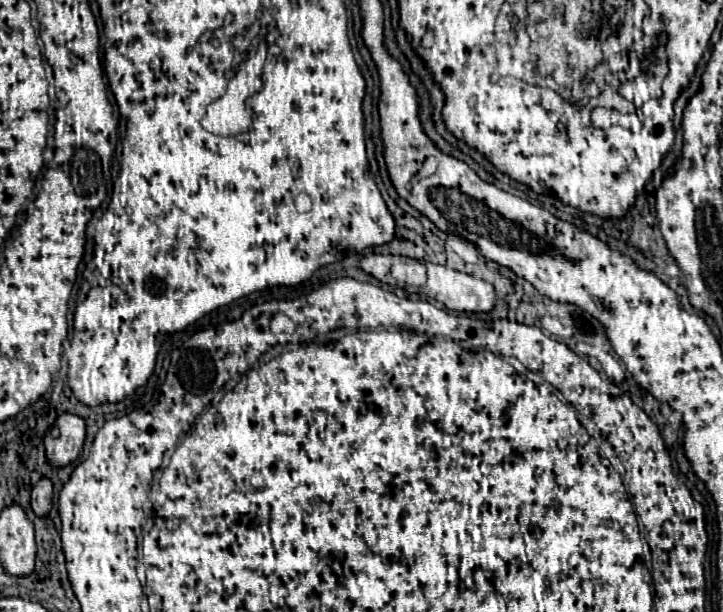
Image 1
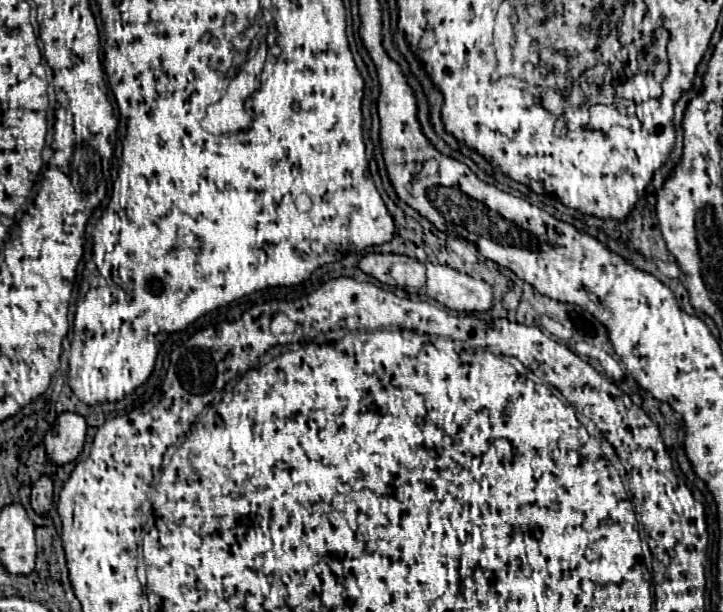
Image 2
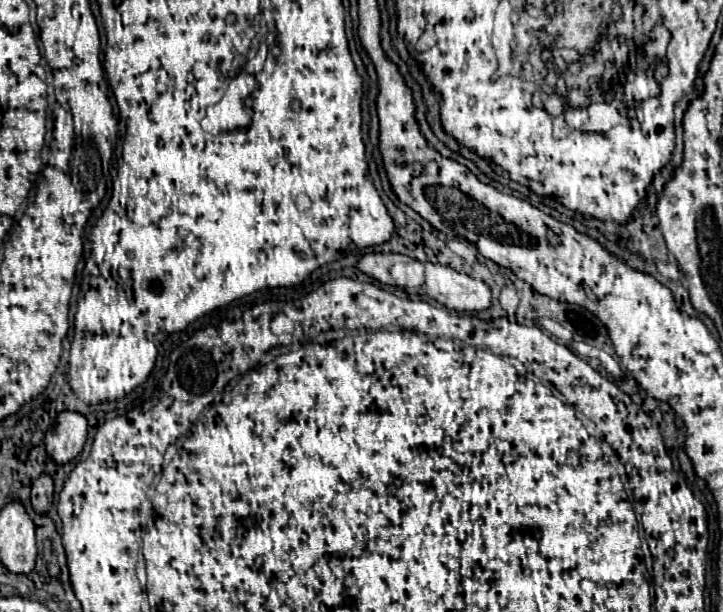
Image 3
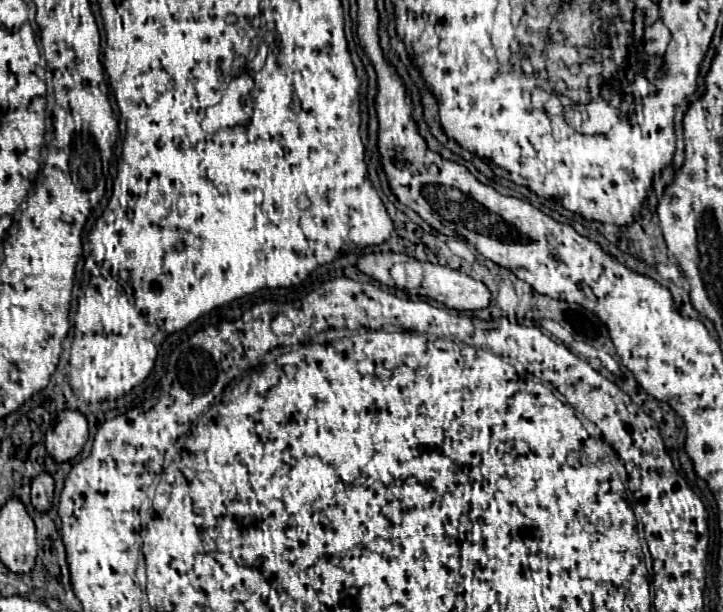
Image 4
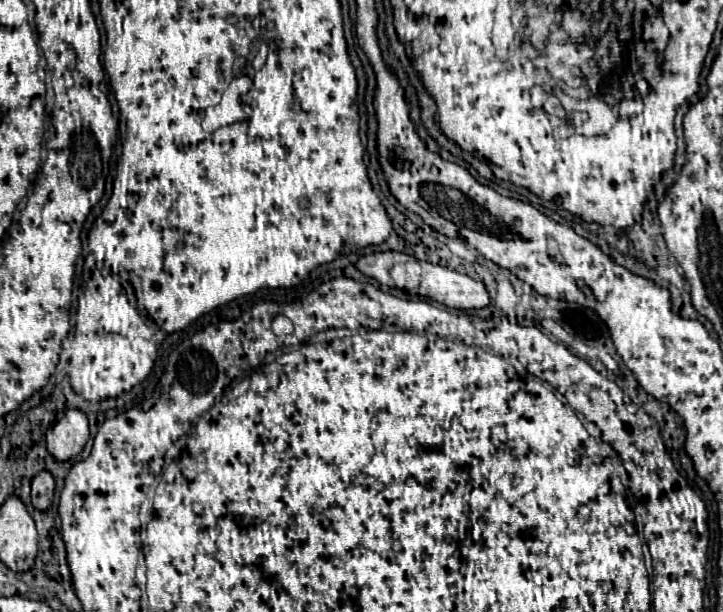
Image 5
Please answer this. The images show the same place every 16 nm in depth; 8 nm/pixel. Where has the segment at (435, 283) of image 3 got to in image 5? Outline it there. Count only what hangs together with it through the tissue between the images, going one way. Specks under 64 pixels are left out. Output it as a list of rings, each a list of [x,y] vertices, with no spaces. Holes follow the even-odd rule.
[[[422,262],[422,278],[416,294],[460,310],[484,308],[490,304],[490,296],[482,282],[430,262]]]

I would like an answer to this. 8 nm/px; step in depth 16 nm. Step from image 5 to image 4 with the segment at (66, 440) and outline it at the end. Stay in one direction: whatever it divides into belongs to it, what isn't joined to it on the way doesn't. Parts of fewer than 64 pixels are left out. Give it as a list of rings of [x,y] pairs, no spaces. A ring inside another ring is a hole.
[[[62,410],[56,424],[46,432],[46,450],[56,462],[78,456],[88,440],[88,420],[78,410]]]

